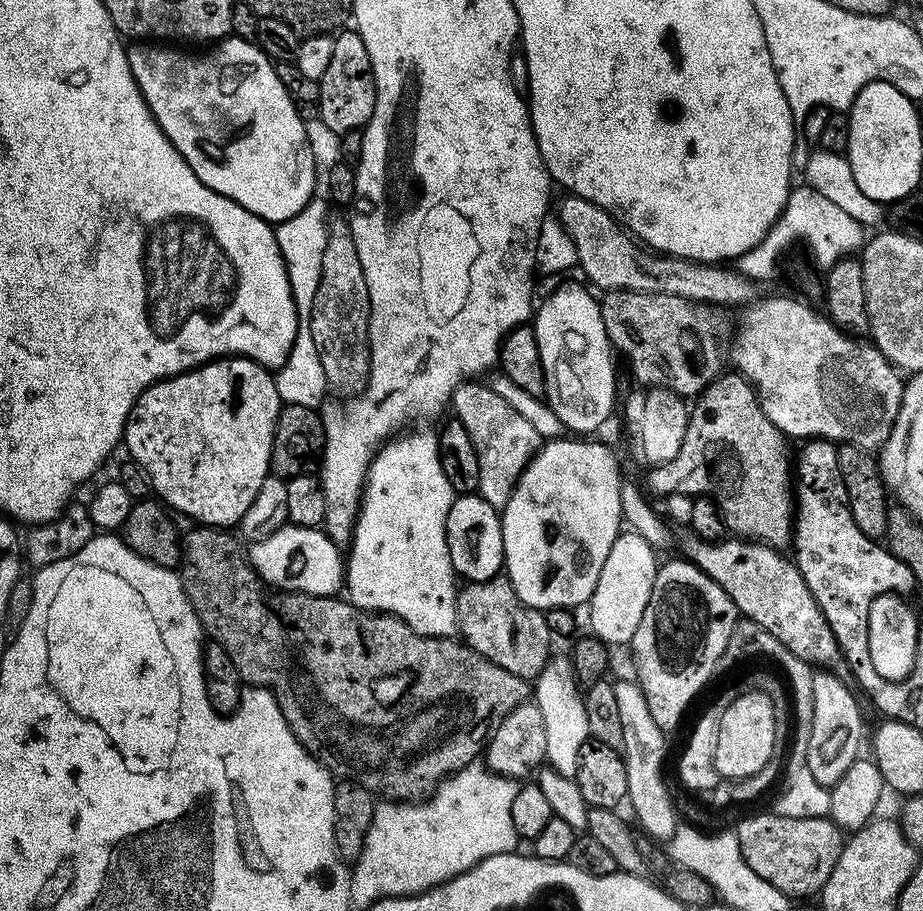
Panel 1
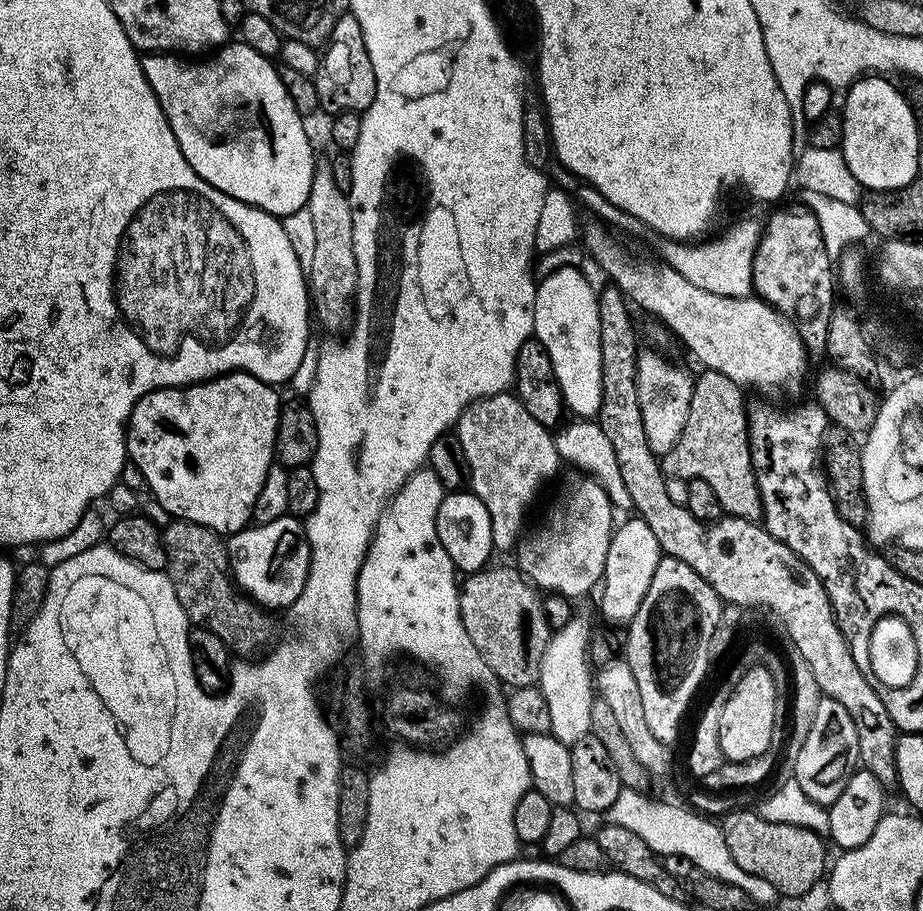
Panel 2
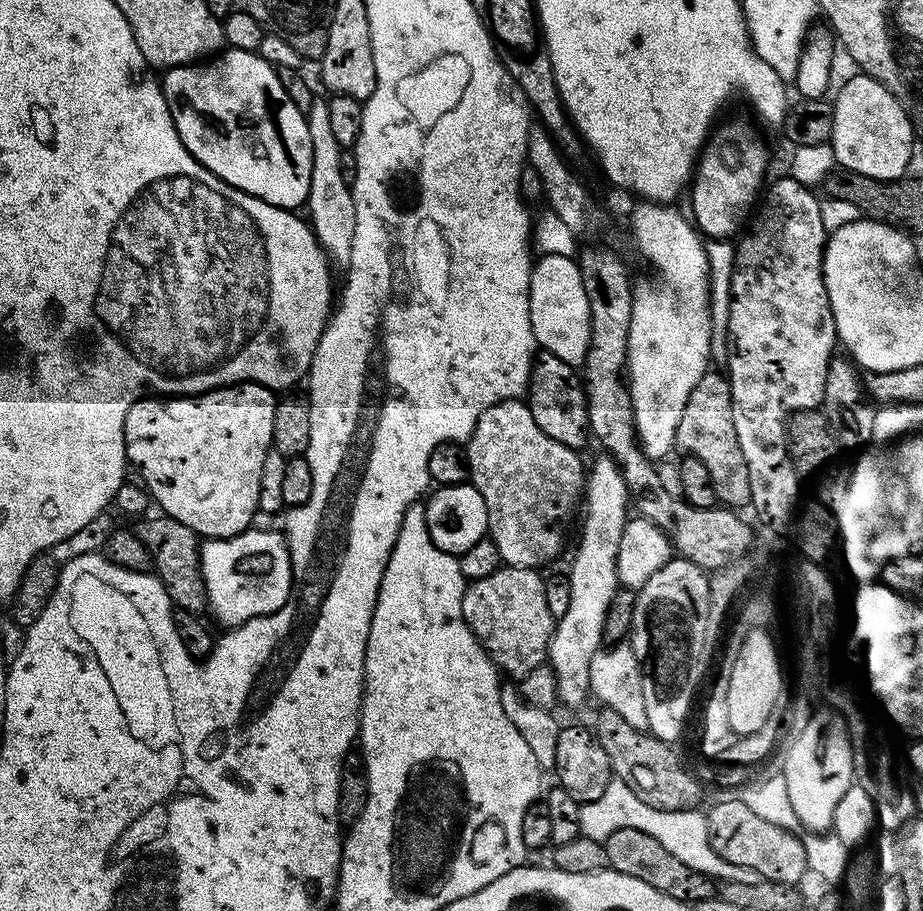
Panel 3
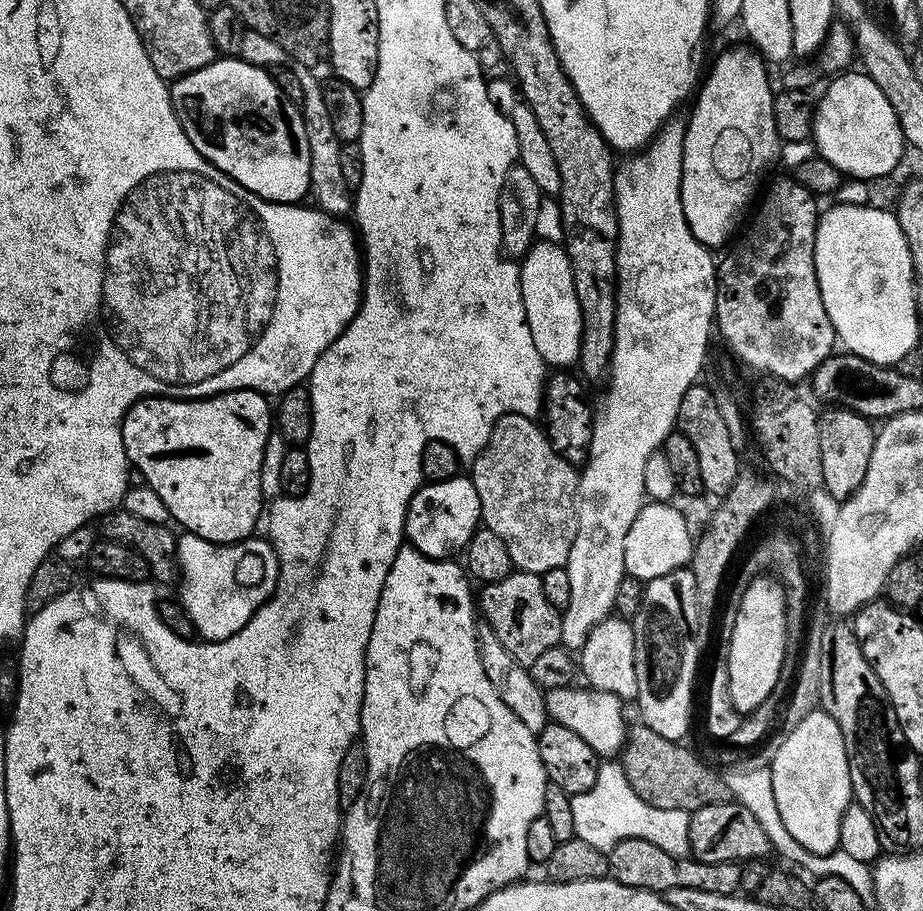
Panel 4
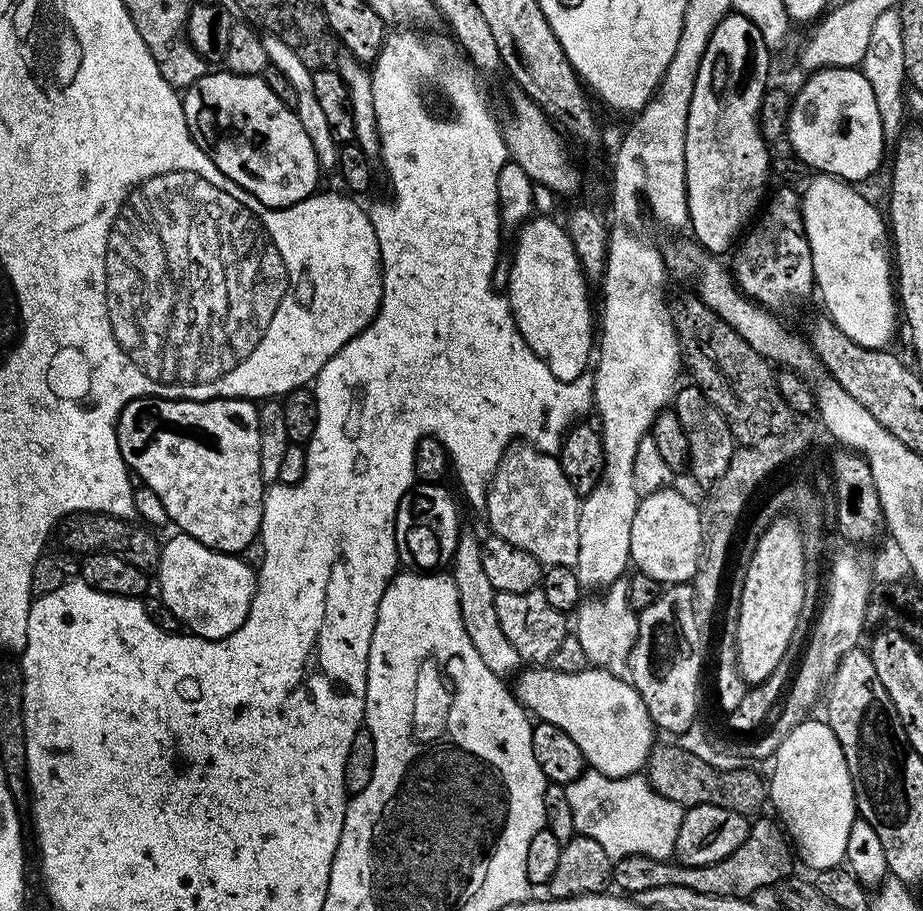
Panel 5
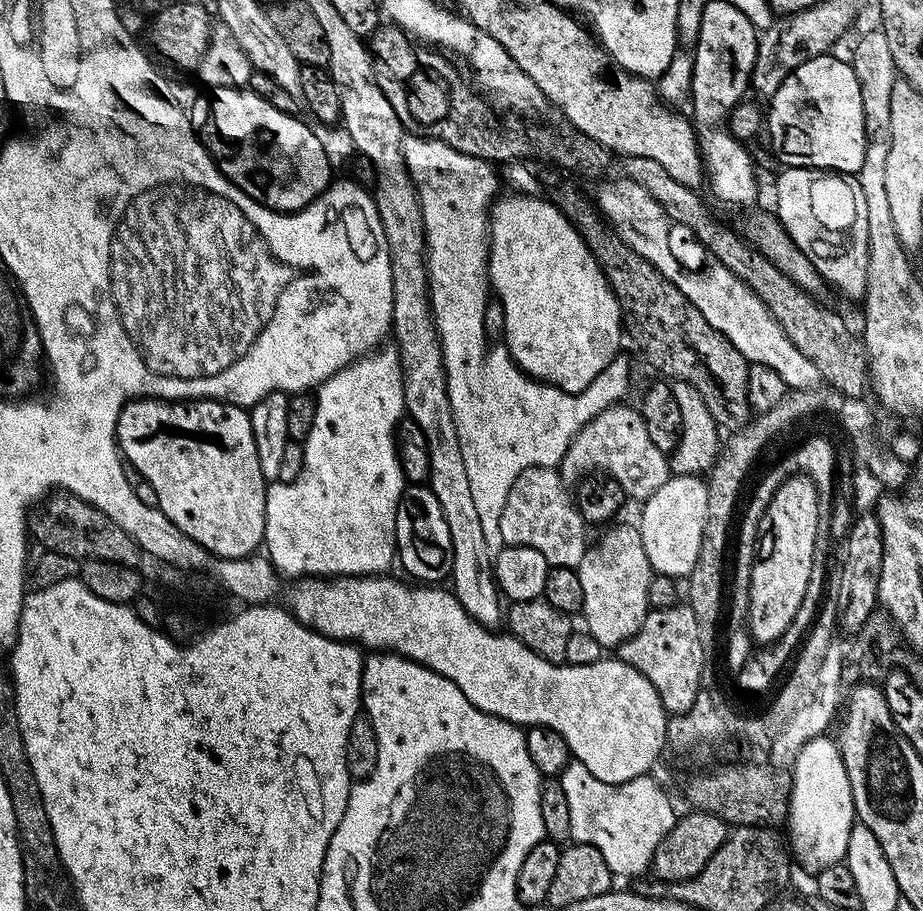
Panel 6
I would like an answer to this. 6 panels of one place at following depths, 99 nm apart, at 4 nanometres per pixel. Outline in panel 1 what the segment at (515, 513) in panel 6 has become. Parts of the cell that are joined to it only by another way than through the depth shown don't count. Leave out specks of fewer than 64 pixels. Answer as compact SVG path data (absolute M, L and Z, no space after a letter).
M465 382L459 384L452 395L450 405L455 419L461 420L474 442L478 454L478 494L490 506L503 510L518 478L524 472L532 457L536 455L542 443L542 437L506 398L498 398L494 390L484 382Z

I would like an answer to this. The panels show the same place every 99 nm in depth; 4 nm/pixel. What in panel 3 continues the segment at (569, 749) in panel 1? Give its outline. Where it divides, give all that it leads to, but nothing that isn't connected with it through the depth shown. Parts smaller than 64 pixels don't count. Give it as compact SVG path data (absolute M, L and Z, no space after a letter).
M600 454L586 472L582 497L584 525L580 528L580 545L572 560L568 576L570 606L566 614L555 621L552 640L548 643L547 663L552 665L558 682L558 700L563 704L580 704L584 692L590 689L590 658L601 651L604 640L606 609L618 587L616 563L623 528L630 519L630 501L626 482L616 461L607 454Z

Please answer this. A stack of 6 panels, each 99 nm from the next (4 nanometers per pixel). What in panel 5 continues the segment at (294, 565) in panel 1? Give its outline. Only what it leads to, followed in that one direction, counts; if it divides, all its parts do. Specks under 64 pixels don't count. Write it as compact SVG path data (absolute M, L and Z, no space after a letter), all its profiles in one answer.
M181 532L164 540L154 578L158 580L158 598L194 636L204 640L228 637L245 621L249 604L256 593L258 576L233 553L214 551L197 539Z

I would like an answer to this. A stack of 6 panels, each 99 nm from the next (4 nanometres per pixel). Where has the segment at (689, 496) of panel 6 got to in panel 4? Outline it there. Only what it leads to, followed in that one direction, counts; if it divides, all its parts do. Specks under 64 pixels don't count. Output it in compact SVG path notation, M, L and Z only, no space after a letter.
M651 501L645 503L643 510L630 526L630 531L626 534L625 547L626 551L623 554L625 573L641 582L647 582L685 567L691 561L695 541L683 514L674 507L674 504Z

